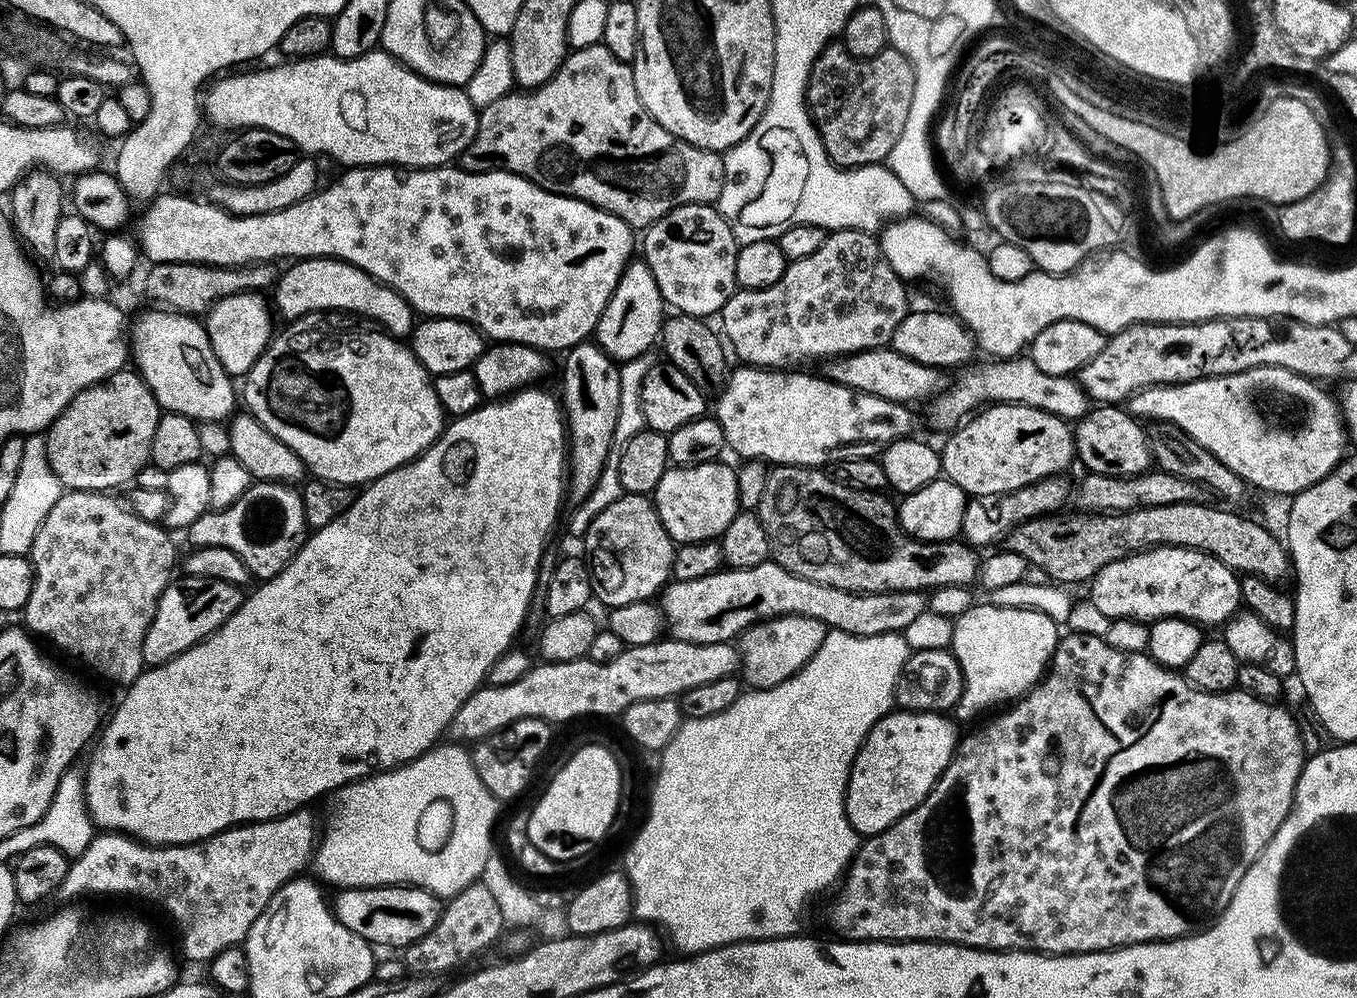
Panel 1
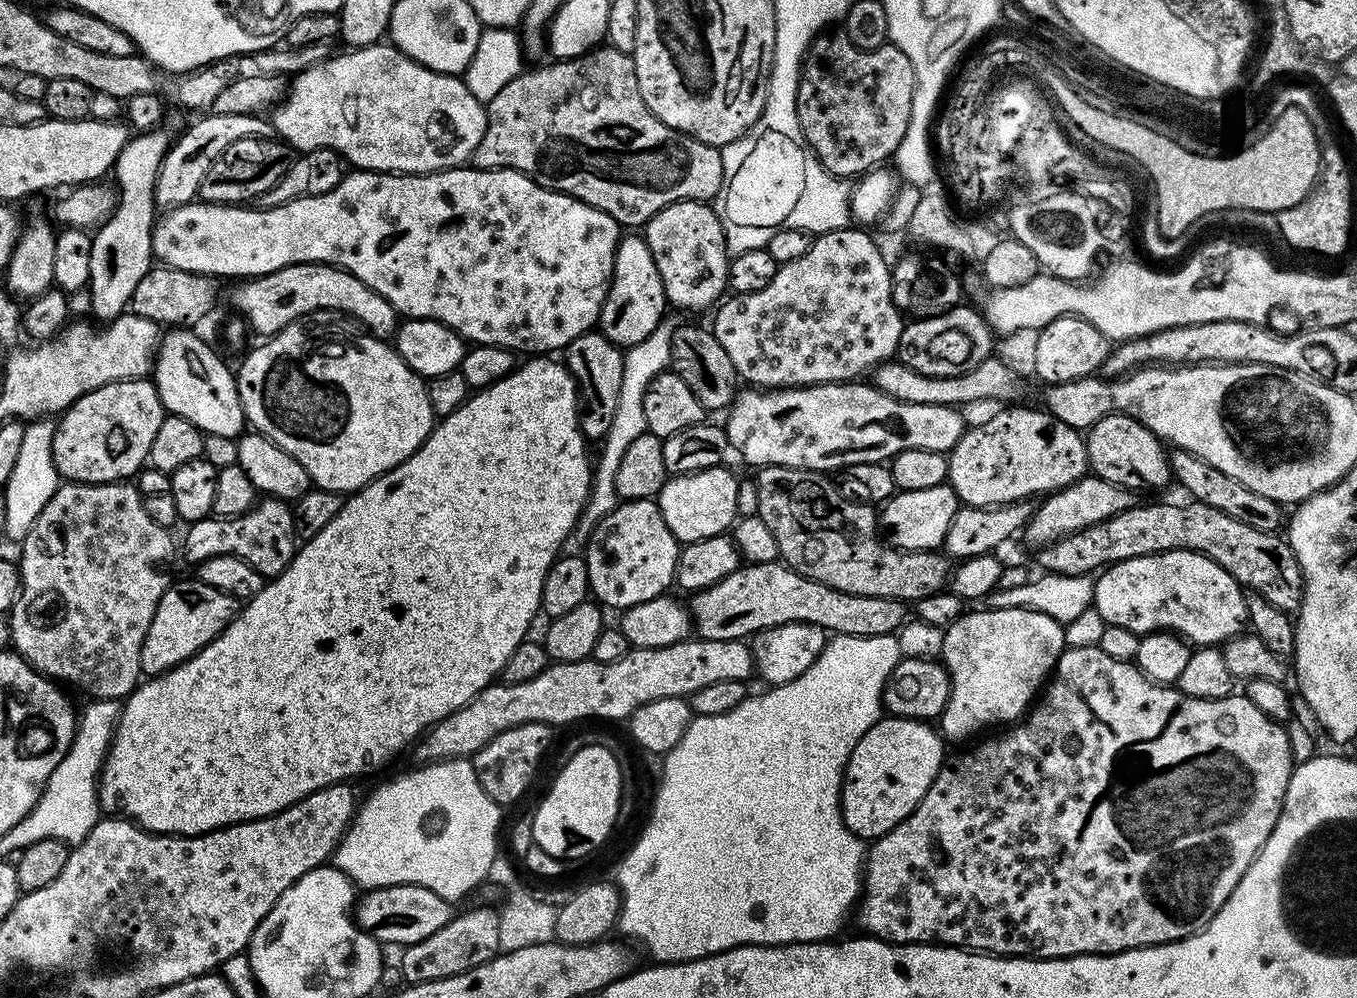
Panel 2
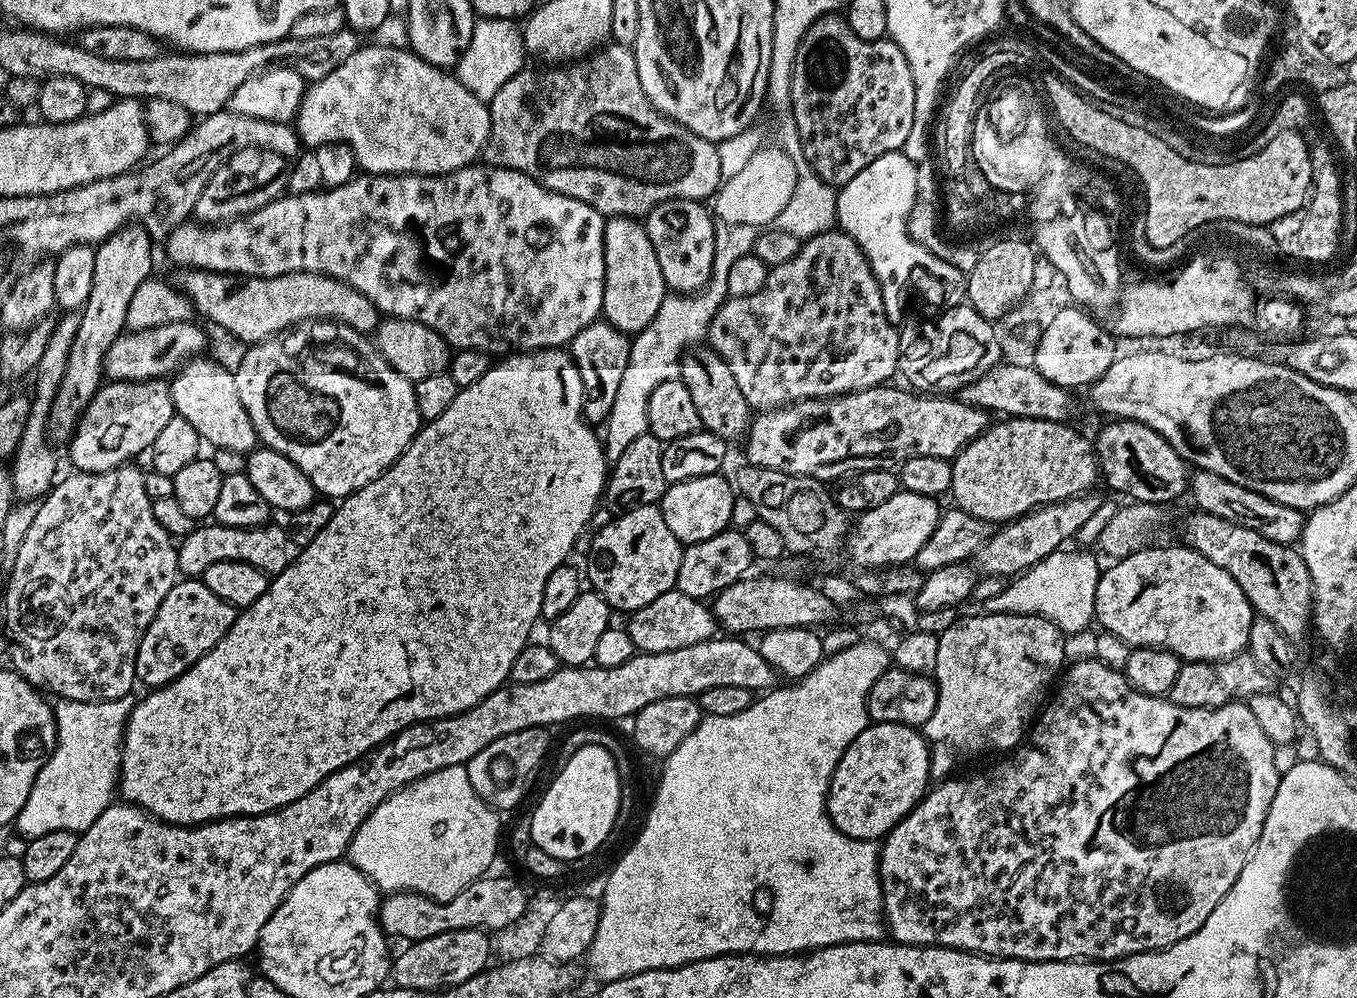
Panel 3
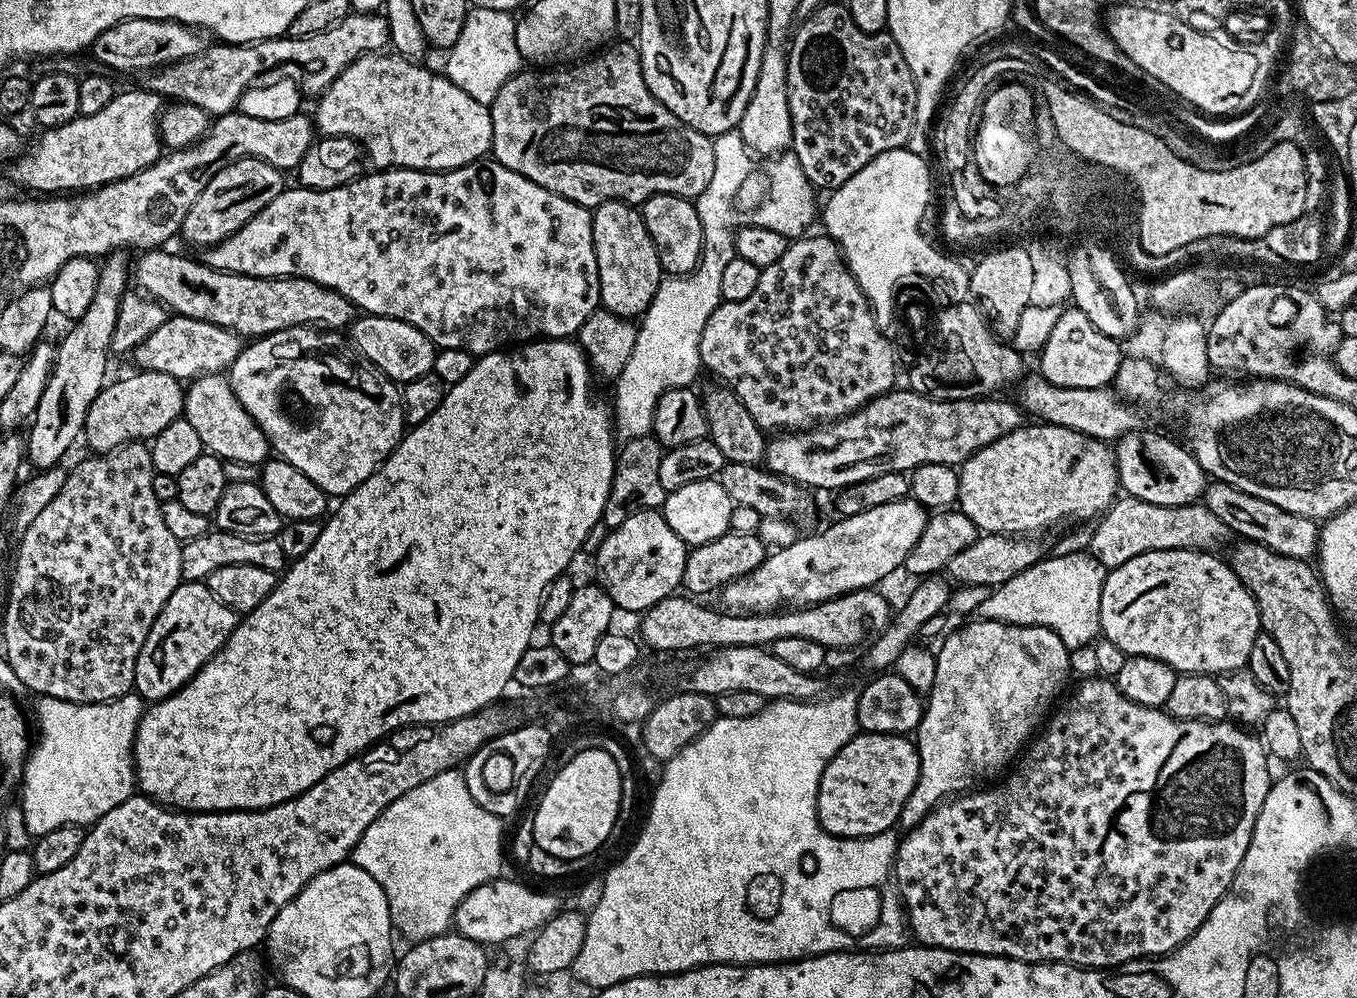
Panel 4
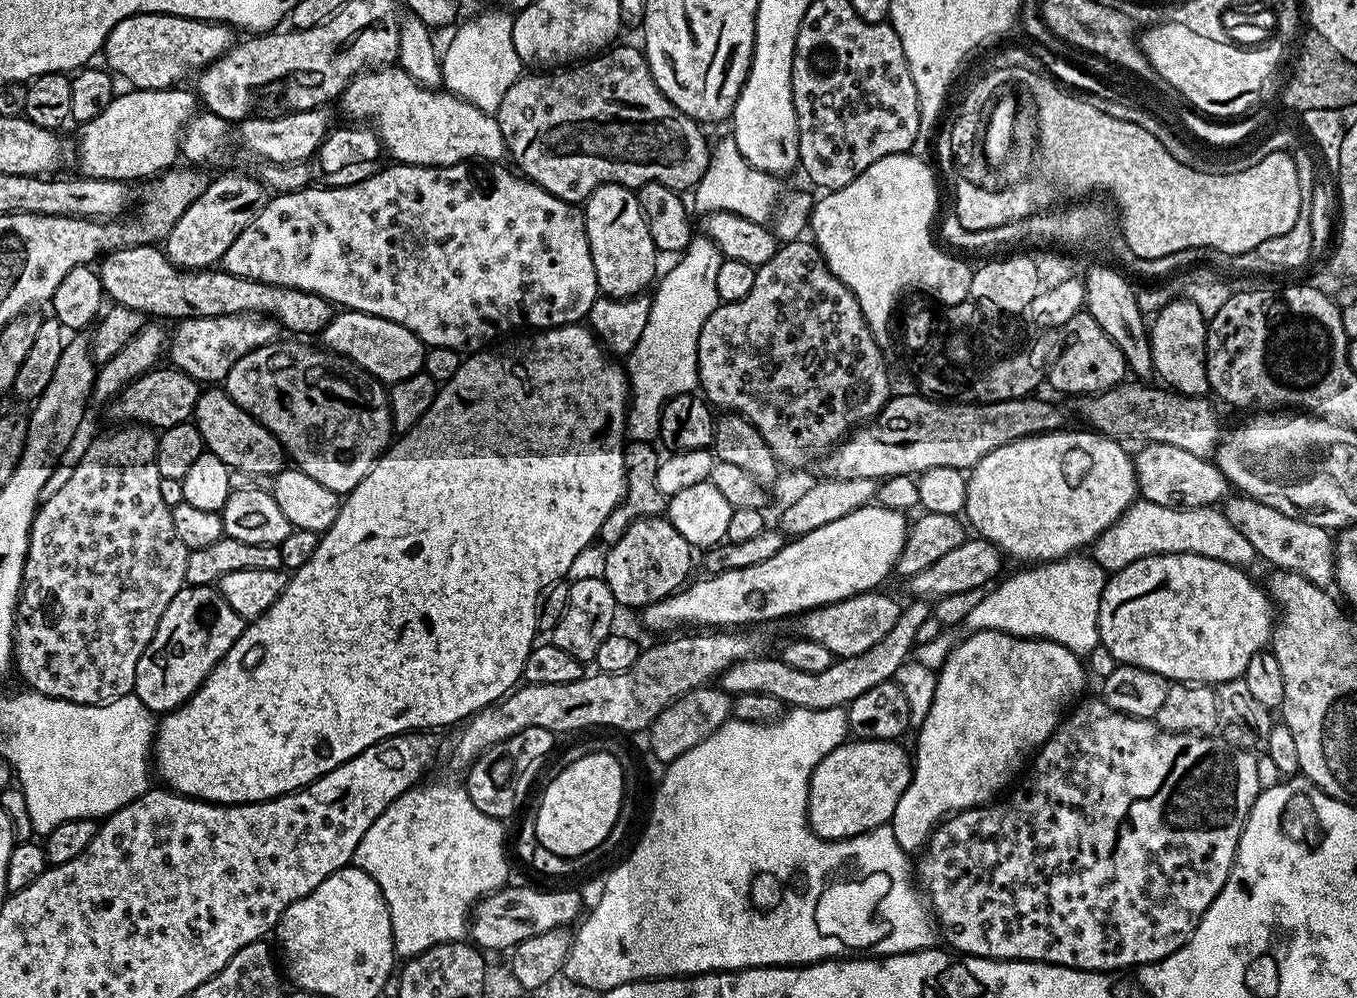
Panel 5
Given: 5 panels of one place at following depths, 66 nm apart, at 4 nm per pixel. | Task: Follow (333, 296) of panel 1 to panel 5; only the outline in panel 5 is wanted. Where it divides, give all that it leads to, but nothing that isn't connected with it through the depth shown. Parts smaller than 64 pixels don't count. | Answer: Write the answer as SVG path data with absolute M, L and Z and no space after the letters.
M156 244L117 248L99 261L98 271L104 295L112 304L130 306L152 318L187 318L193 313L197 316L241 316L243 312L259 312L271 316L281 329L288 331L289 328L292 331L289 333L320 334L334 315L334 305L313 292L242 278L223 270L181 270L168 261Z

